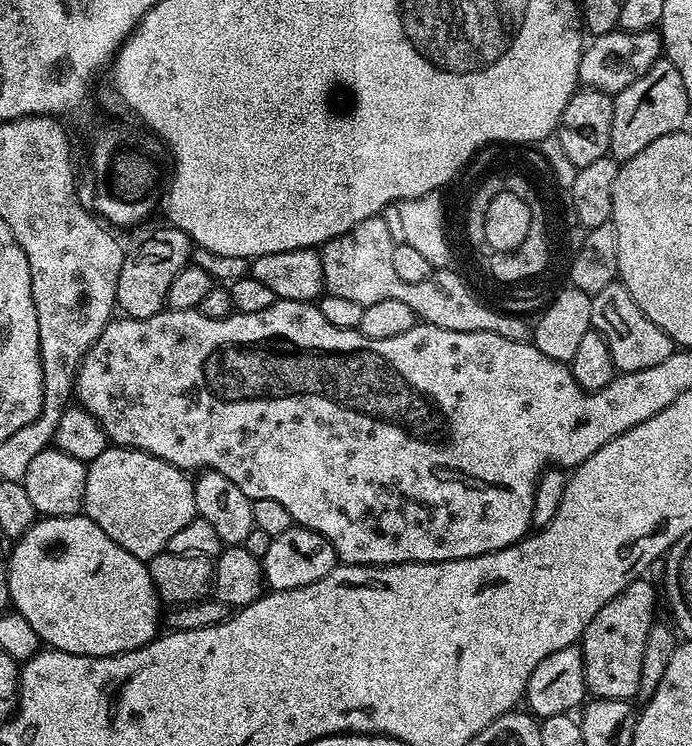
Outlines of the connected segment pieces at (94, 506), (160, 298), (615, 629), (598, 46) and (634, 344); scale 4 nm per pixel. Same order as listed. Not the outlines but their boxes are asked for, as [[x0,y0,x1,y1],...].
[[83,446,197,561],[116,227,194,318],[582,578,658,701],[579,28,663,96],[590,282,674,373]]

